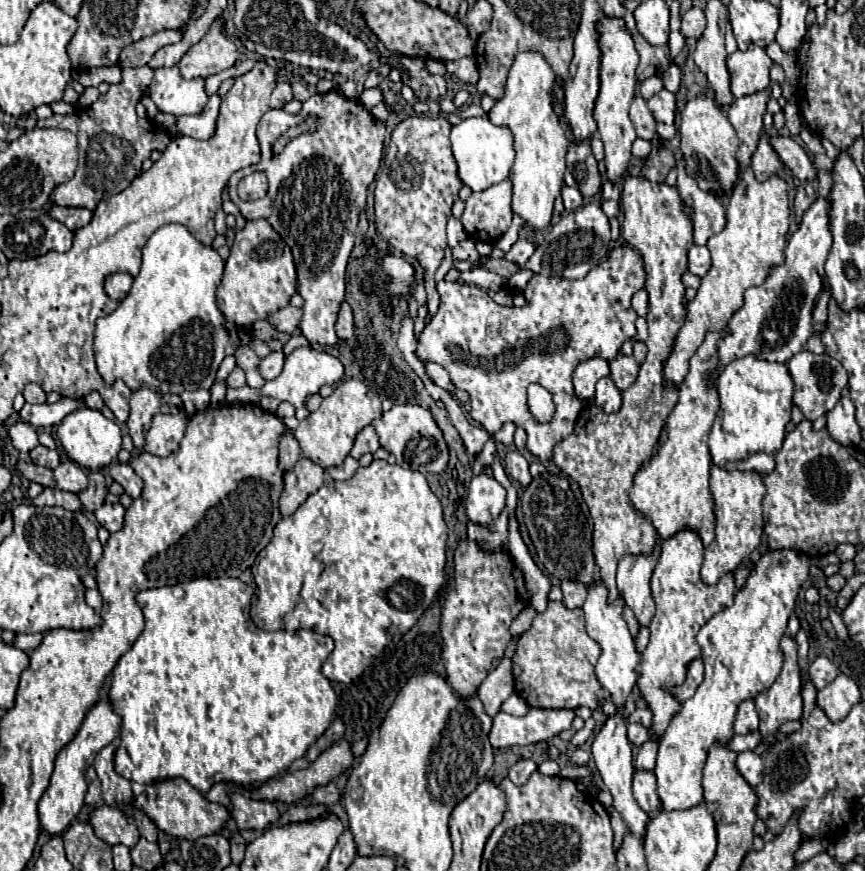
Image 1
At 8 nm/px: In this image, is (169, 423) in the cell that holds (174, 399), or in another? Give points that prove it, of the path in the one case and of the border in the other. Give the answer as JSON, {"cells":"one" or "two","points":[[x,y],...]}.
{"cells":"two","points":[[143,451],[145,437],[147,431],[149,430],[152,418],[156,414],[161,413],[179,414],[183,409]]}

